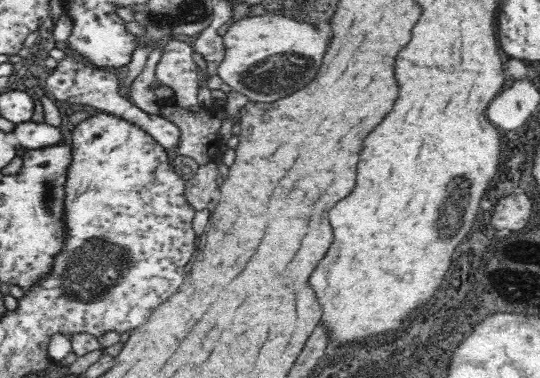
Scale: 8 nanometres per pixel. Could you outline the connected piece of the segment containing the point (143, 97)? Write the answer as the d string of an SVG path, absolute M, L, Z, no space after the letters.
M162 45L154 46L148 55L146 65L141 73L133 80L129 87L129 94L135 101L135 106L145 112L155 114L161 106L161 100L157 99L153 89L149 86L156 81L155 67L162 55Z

